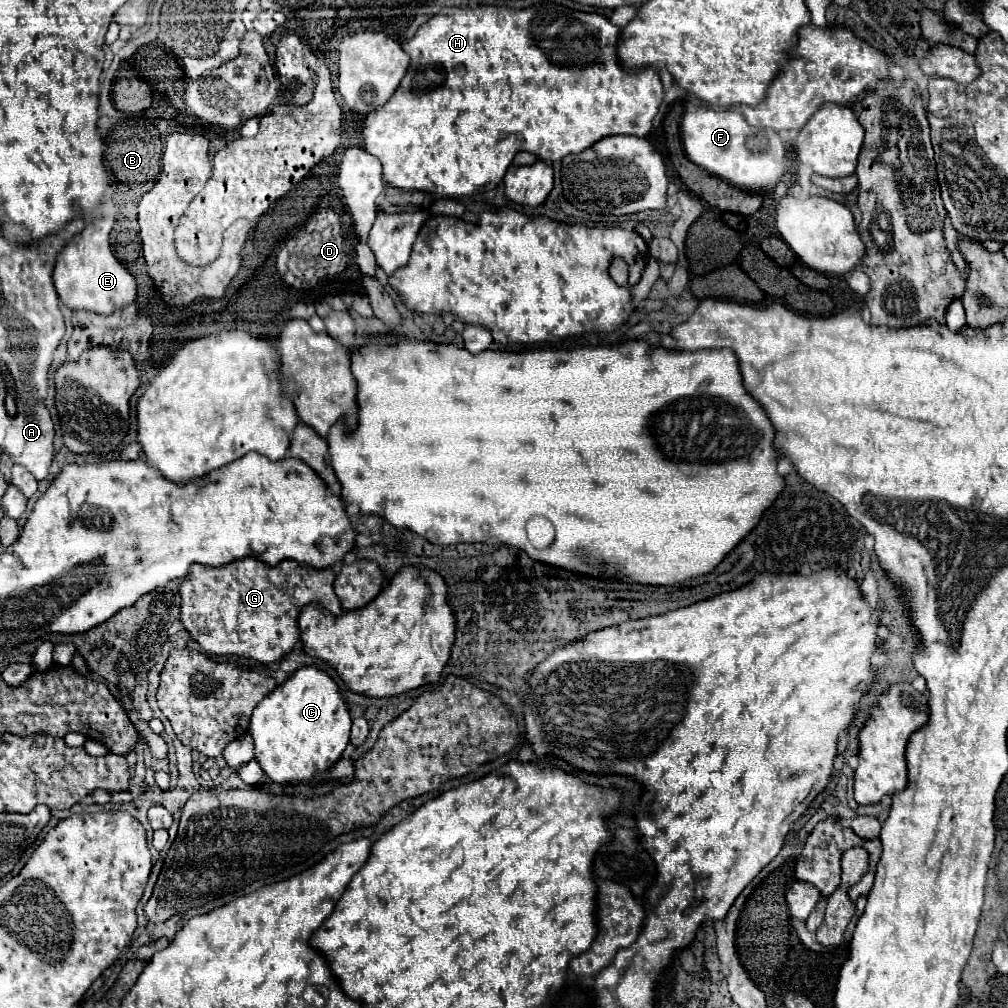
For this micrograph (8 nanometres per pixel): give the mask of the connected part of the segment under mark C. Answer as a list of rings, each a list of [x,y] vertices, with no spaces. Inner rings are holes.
[[[310,664],[296,670],[284,684],[276,686],[268,696],[264,696],[258,702],[258,706],[250,716],[248,732],[254,738],[256,760],[260,762],[264,772],[274,782],[284,784],[292,780],[308,780],[314,774],[332,768],[348,744],[350,724],[352,724],[352,718],[346,708],[346,700],[342,698],[340,686],[334,682],[334,678],[326,670],[318,668],[316,664]]]

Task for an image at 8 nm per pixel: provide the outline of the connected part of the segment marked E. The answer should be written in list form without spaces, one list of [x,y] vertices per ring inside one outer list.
[[[114,218],[92,220],[76,238],[72,238],[66,248],[58,254],[54,268],[54,284],[60,300],[70,310],[88,310],[94,314],[114,314],[124,310],[136,300],[138,286],[136,278],[116,260],[110,250],[108,234],[112,230]]]

